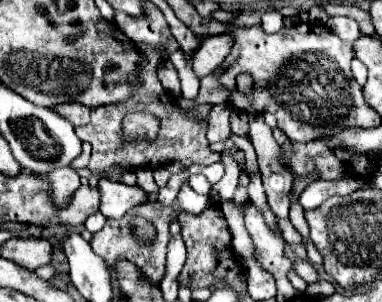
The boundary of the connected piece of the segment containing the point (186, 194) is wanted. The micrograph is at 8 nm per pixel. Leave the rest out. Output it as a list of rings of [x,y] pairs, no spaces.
[[[188,180],[182,184],[182,190],[180,190],[180,194],[178,194],[178,202],[180,202],[180,206],[184,208],[184,210],[188,210],[188,212],[200,212],[202,208],[204,208],[204,202],[208,200],[208,196],[200,196],[200,194],[196,194],[190,186],[188,186]]]

